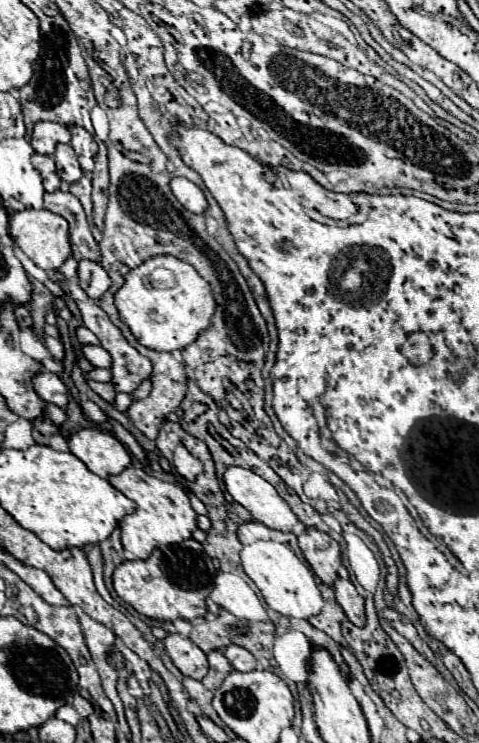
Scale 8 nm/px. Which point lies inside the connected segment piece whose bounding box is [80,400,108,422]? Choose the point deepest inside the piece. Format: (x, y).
(90, 409)

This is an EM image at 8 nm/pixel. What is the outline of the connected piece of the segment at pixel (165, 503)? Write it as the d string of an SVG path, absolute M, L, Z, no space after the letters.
M128 466L118 476L110 476L108 482L116 490L120 490L126 498L136 502L136 512L124 516L120 522L122 546L134 558L148 558L154 548L182 542L182 540L190 538L192 532L196 530L196 512L192 510L186 492L182 488L178 488L176 484L168 484L134 466Z

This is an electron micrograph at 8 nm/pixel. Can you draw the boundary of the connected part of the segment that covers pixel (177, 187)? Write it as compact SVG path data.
M172 178L170 188L172 188L174 196L178 198L178 202L186 210L190 210L194 214L204 214L204 210L206 210L208 204L206 204L206 198L204 198L202 190L194 182L190 182L186 178Z

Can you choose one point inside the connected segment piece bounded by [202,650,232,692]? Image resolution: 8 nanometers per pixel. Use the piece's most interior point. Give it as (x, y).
(219, 667)

